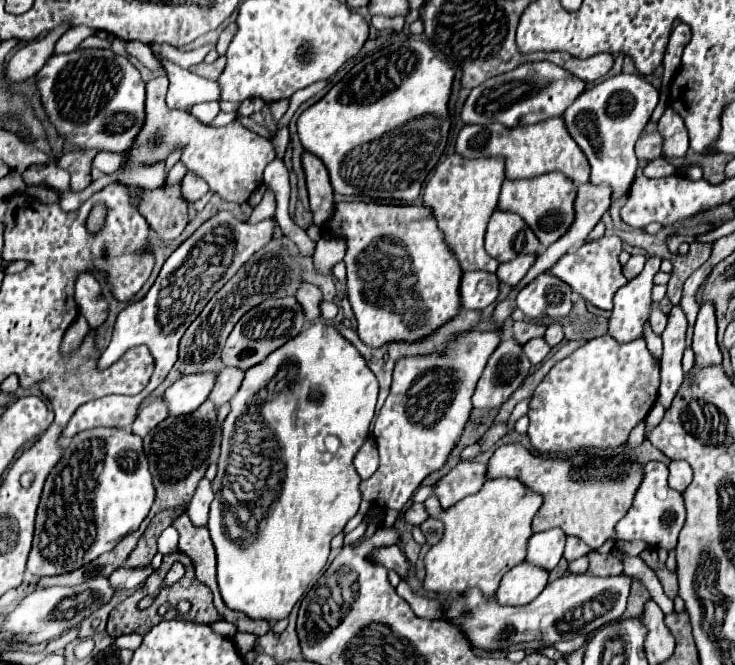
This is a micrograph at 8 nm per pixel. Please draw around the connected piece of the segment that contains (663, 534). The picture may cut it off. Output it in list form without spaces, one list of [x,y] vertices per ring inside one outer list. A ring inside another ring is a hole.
[[[646,462],[644,464],[644,478],[642,484],[638,486],[634,500],[632,500],[632,508],[626,512],[626,516],[616,524],[616,536],[618,540],[628,540],[628,542],[636,542],[642,540],[648,544],[650,550],[660,550],[664,548],[666,552],[676,548],[676,540],[678,540],[678,532],[684,526],[684,500],[682,494],[672,490],[666,482],[668,478],[668,468],[662,462]]]

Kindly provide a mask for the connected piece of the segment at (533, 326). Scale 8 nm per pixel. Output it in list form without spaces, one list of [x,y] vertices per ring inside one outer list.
[[[514,322],[512,324],[512,338],[518,344],[526,344],[532,338],[544,336],[546,326],[544,324],[536,324],[536,322]]]

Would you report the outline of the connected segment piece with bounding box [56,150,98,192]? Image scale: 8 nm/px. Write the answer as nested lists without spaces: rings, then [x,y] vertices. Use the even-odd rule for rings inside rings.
[[[80,150],[80,152],[68,152],[64,154],[56,164],[58,168],[64,168],[70,172],[70,190],[80,192],[84,190],[92,178],[90,178],[90,162],[98,154],[98,150]]]

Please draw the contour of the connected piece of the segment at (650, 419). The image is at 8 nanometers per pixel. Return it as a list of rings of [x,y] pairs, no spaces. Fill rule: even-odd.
[[[656,401],[645,418],[645,439],[647,439],[648,434],[652,430],[652,428],[660,423],[665,414],[665,411],[666,409],[658,401]]]

